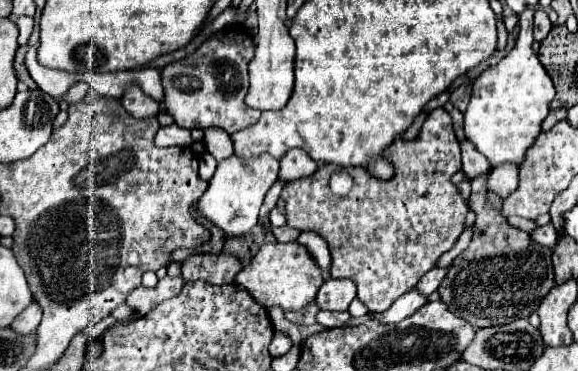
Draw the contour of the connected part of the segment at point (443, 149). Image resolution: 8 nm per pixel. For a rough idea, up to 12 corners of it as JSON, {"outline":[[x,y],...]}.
{"outline":[[446,109],[396,139],[380,181],[338,165],[282,189],[286,223],[330,247],[386,311],[466,227]]}

